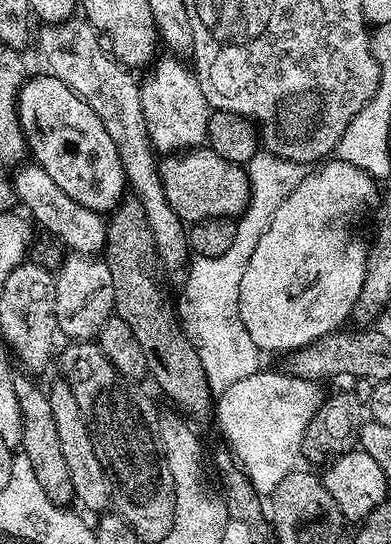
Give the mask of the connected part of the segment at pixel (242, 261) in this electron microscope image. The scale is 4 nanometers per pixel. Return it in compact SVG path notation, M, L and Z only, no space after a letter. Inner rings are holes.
M260 150L254 155L249 164L245 165L246 173L250 176L250 201L246 204L246 210L236 220L236 238L232 238L232 246L224 250L224 254L219 256L194 256L189 261L190 277L182 284L182 297L176 303L176 315L178 322L186 333L188 342L200 356L200 366L204 368L207 375L208 386L214 394L221 394L232 382L240 382L240 378L248 378L248 374L256 374L260 370L258 356L260 349L252 338L248 338L248 330L244 330L244 322L240 322L240 278L244 278L244 269L248 267L248 258L252 258L252 250L256 250L256 245L260 243L260 238L264 238L264 230L272 222L272 214L292 194L292 190L302 181L303 173L300 165L295 160L281 160L279 156L265 150Z

